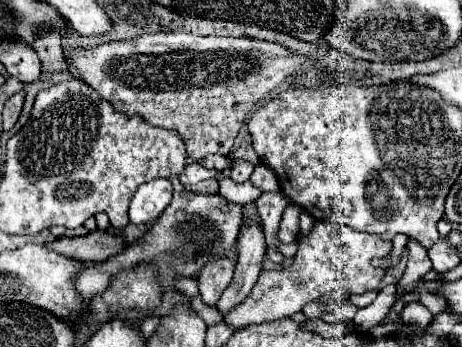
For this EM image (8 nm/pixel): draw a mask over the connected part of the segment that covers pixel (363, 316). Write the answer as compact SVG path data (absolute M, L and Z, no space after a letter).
M394 284L380 288L376 300L374 300L370 306L360 308L360 310L356 312L356 316L354 316L352 322L354 322L360 330L370 330L372 326L376 326L376 324L380 324L380 322L384 320L384 316L390 312L392 304L394 304Z

